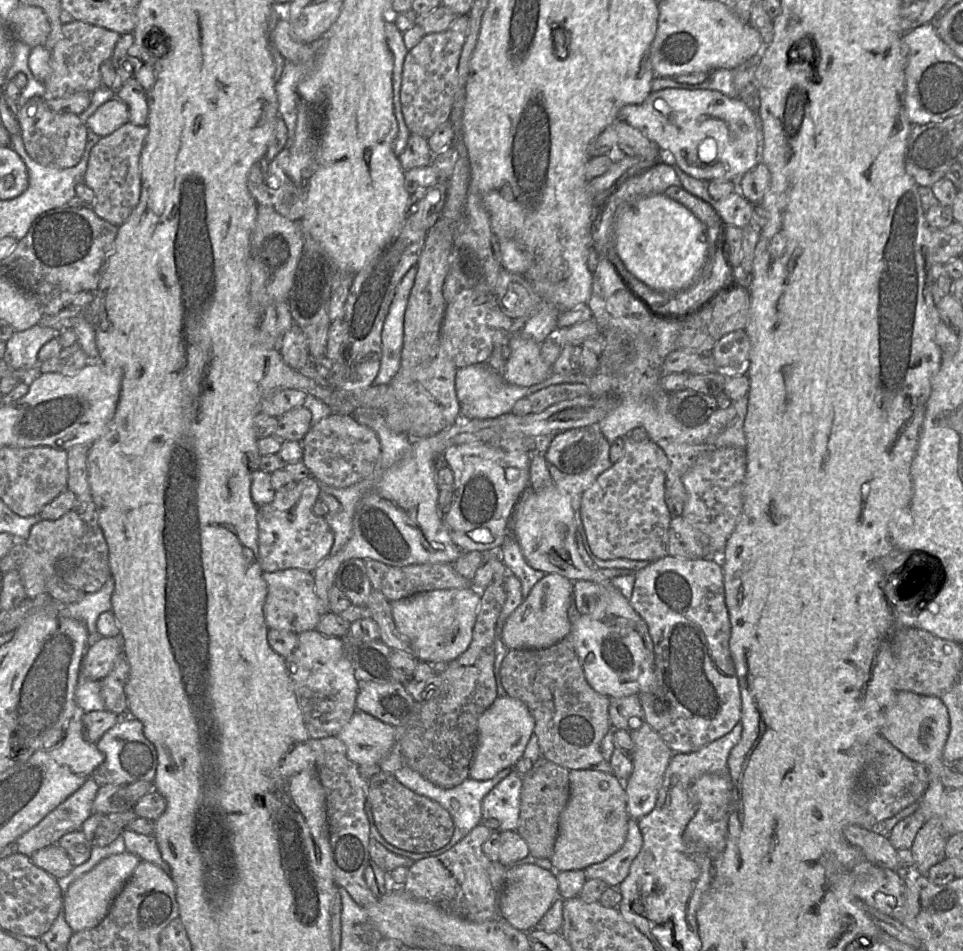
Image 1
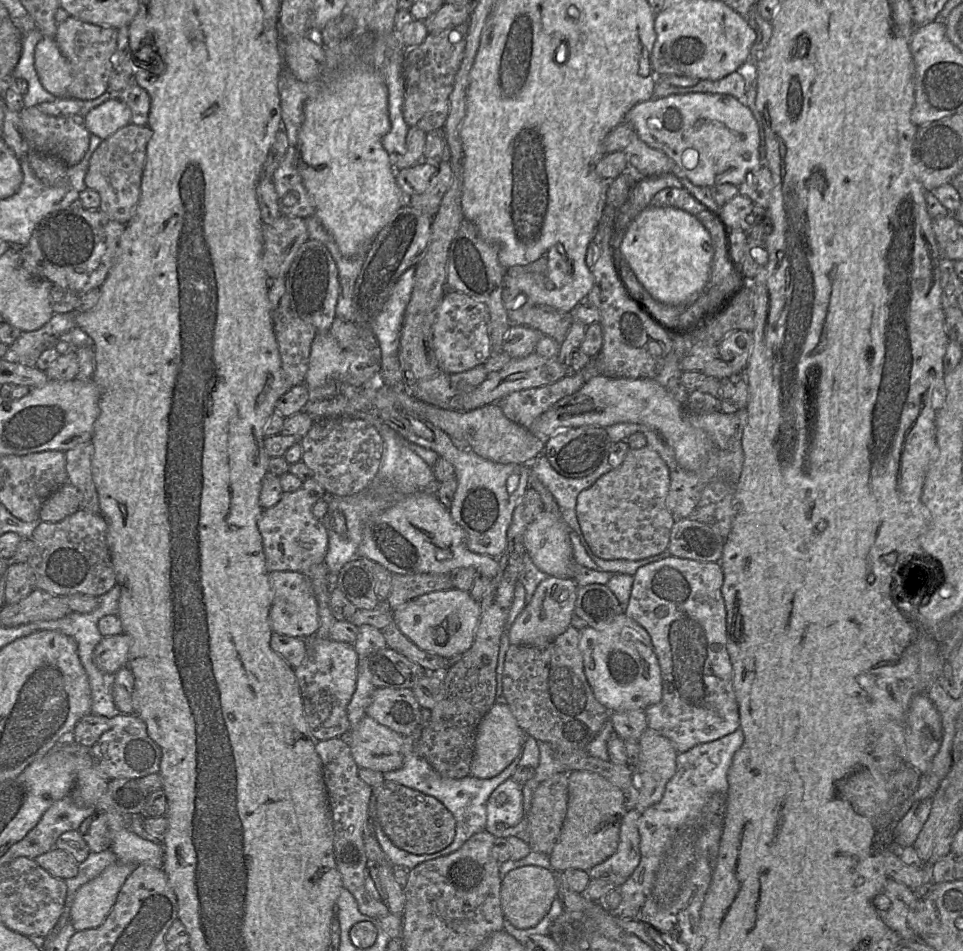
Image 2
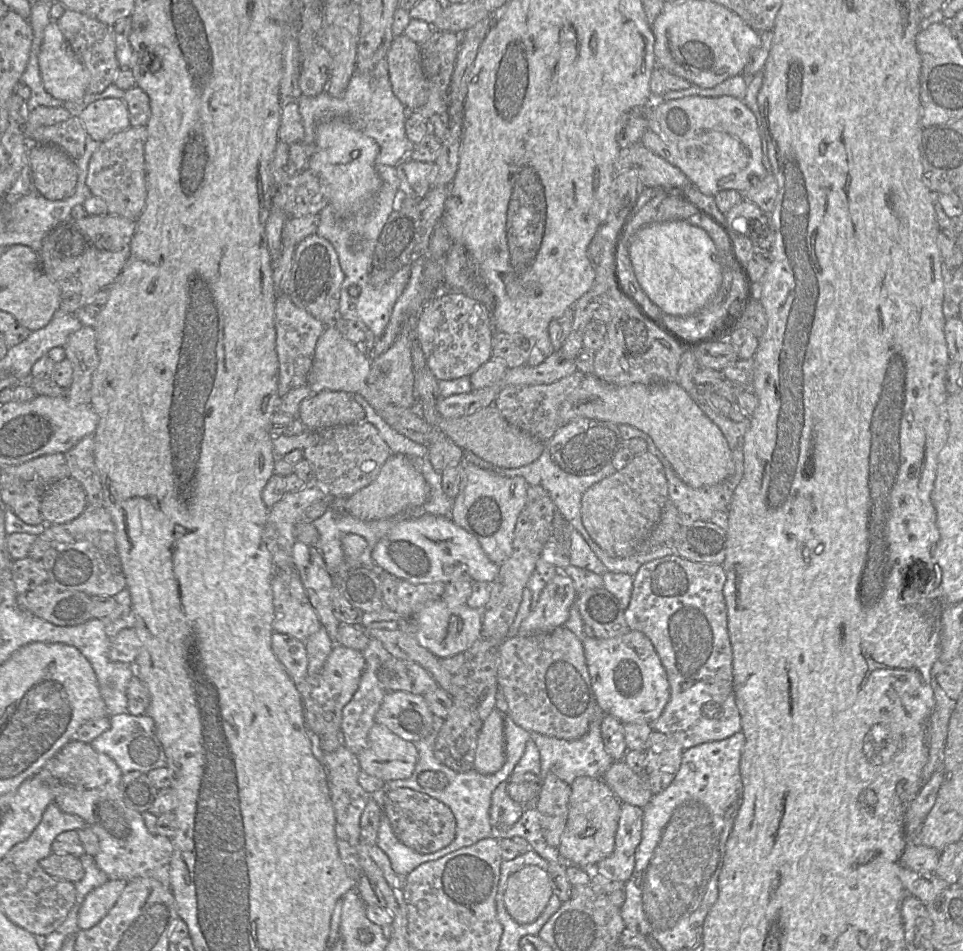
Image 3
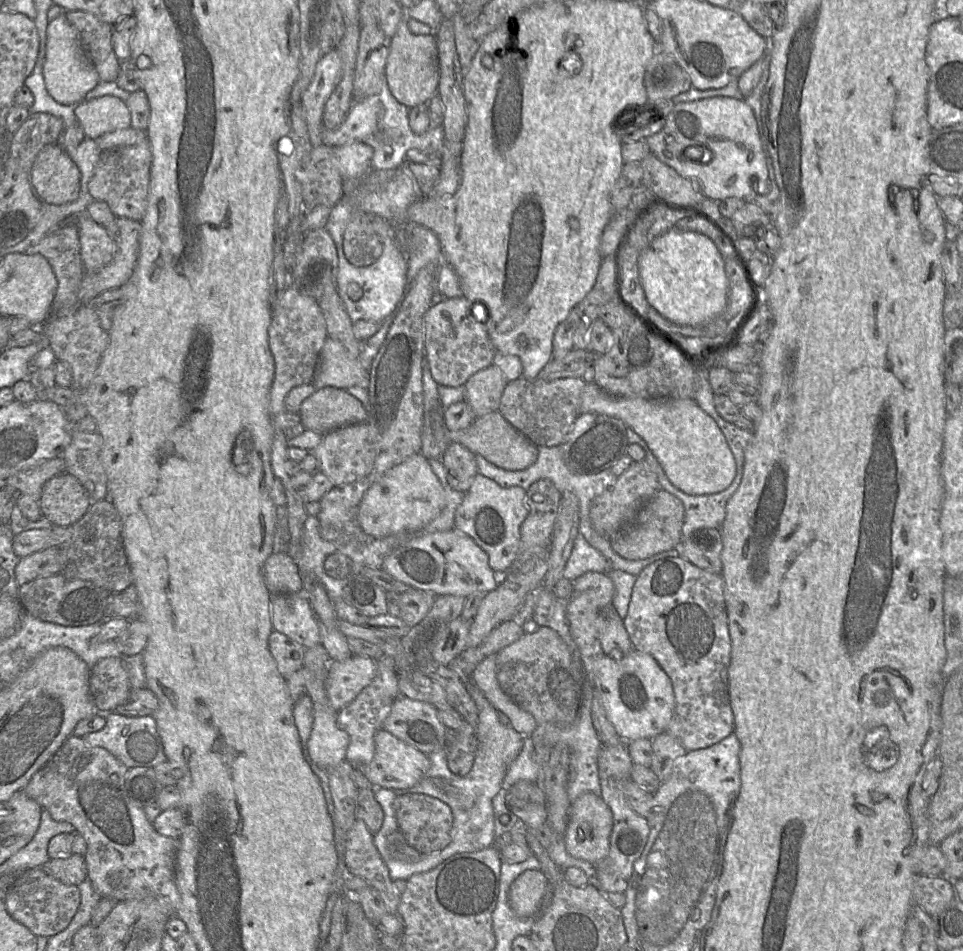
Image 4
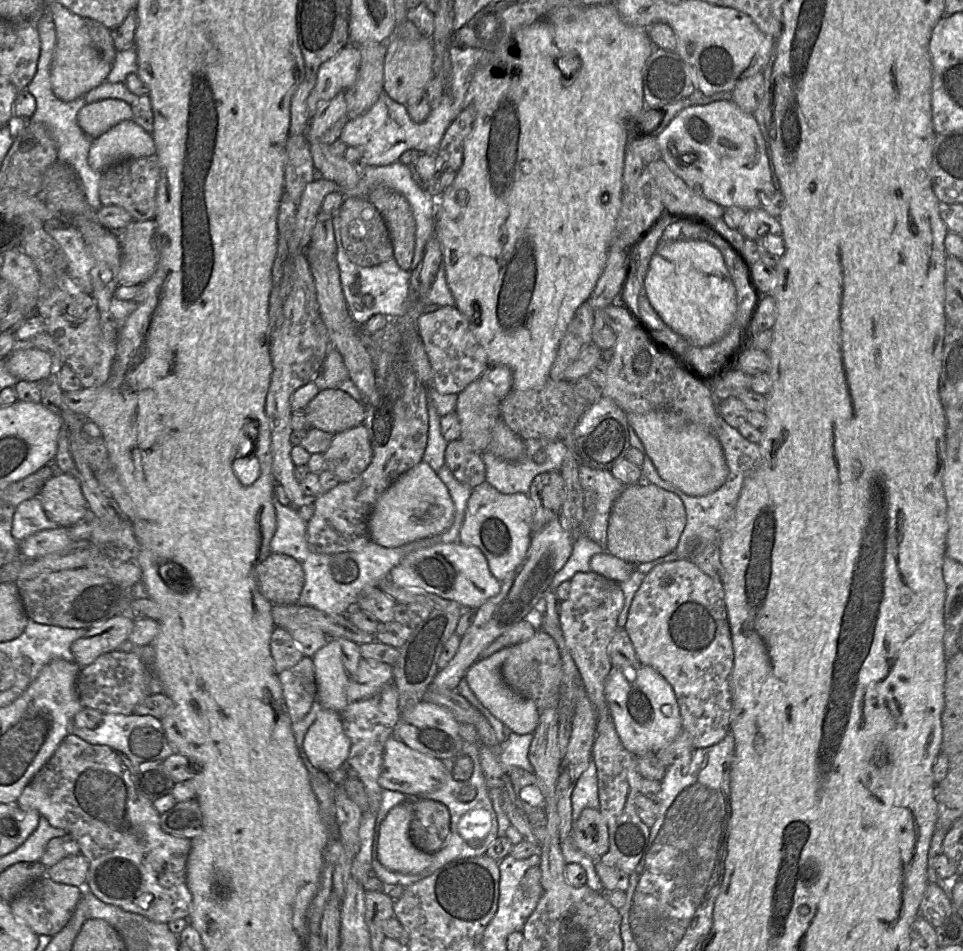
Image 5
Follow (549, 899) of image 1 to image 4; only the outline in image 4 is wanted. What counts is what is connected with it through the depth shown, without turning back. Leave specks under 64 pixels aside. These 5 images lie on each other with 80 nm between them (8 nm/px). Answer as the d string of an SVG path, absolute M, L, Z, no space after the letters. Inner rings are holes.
M526 870L511 884L508 901L519 917L530 917L540 910L547 888L547 879L541 870Z

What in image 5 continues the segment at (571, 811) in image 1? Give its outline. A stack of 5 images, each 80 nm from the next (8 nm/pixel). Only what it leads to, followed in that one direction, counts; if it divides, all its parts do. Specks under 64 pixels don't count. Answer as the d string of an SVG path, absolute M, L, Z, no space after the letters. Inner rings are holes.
M585 808L578 820L572 821L570 838L580 851L600 859L609 849L608 825L600 810Z

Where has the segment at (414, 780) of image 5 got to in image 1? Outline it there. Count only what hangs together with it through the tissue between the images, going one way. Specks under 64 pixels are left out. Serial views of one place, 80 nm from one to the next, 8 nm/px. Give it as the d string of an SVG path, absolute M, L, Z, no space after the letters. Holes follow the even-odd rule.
M356 710L336 735L346 746L347 757L356 765L379 764L395 744L396 729L370 714Z

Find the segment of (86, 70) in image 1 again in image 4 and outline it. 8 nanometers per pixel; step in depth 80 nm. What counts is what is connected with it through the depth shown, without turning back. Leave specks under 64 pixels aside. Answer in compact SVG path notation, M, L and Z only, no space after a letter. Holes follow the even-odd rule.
M66 11L67 20L79 33L81 46L94 65L100 81L115 81L120 63L112 47L112 27L84 11Z

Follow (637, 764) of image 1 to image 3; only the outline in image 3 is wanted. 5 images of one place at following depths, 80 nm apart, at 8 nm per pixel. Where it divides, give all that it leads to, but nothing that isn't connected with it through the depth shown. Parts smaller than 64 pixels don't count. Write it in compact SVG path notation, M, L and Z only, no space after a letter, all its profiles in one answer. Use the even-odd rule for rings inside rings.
M651 731L644 753L646 779L652 796L665 790L674 779L681 763L683 750L672 737Z

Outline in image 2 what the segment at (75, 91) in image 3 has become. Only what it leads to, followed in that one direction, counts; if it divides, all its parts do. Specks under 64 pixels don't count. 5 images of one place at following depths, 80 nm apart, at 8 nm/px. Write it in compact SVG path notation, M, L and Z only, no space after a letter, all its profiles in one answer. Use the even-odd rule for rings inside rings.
M44 37L35 47L34 66L42 86L55 97L66 96L72 82L69 62L61 54L55 38Z

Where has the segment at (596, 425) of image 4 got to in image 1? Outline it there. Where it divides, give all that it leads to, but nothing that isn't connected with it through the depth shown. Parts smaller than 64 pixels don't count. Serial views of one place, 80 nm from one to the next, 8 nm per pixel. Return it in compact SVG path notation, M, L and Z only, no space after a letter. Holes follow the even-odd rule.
M590 427L562 430L552 439L545 456L548 463L564 473L581 473L597 459L597 433Z

